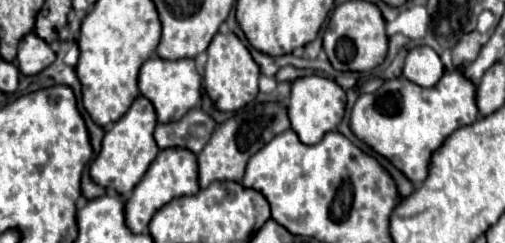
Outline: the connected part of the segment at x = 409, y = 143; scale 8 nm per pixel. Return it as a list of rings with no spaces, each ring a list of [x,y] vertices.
[[[446,70],[434,88],[420,88],[406,78],[384,80],[376,92],[358,96],[350,114],[350,130],[360,142],[388,158],[394,168],[418,186],[426,178],[434,148],[460,126],[468,126],[476,120],[478,106],[474,104],[474,92],[476,86],[456,70]]]

